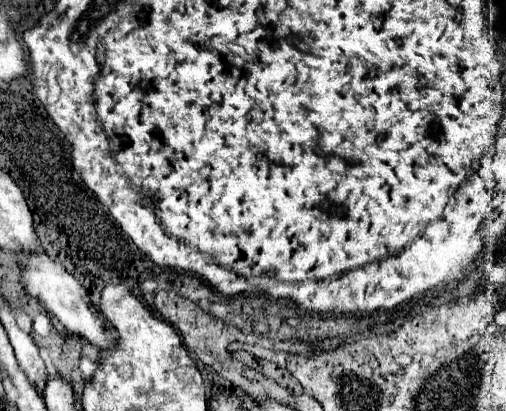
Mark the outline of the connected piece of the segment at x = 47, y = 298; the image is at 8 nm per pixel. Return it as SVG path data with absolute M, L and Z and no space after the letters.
M46 254L26 256L26 270L22 274L22 282L28 290L28 294L40 298L40 302L46 306L46 310L50 314L54 314L66 326L68 332L82 336L84 340L88 340L92 346L96 346L100 350L112 348L112 344L116 344L116 332L112 332L112 328L108 328L104 324L104 316L100 316L98 308L94 308L84 286L70 272L66 272L66 268L62 264L56 264Z

